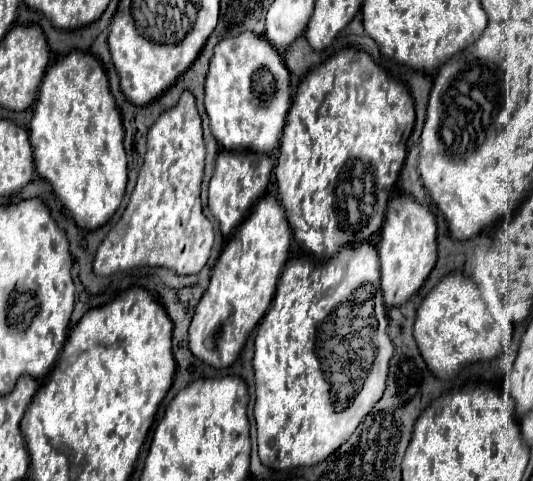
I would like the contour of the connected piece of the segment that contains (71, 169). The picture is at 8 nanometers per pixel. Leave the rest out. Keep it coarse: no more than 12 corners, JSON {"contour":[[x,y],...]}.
{"contour":[[70,52],[30,122],[38,174],[92,232],[128,158],[102,64]]}

